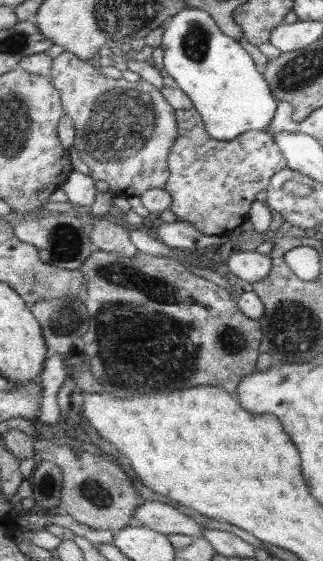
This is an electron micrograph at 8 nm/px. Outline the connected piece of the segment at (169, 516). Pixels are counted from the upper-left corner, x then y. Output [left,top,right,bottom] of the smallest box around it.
[135,501,206,538]

